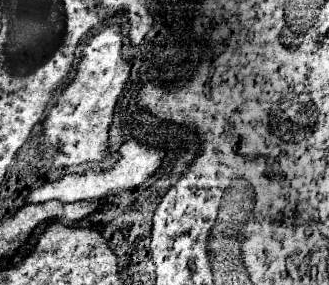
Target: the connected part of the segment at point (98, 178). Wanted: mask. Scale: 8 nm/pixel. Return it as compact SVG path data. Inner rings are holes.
M129 139L119 149L117 165L111 167L109 171L103 171L103 173L87 171L83 175L65 175L59 181L47 183L47 185L31 191L27 203L43 203L49 199L59 199L63 203L75 203L75 201L83 201L83 199L99 199L99 197L109 197L109 195L119 195L123 191L131 191L131 189L143 185L159 169L163 157L165 157L163 149L143 145L137 139Z

